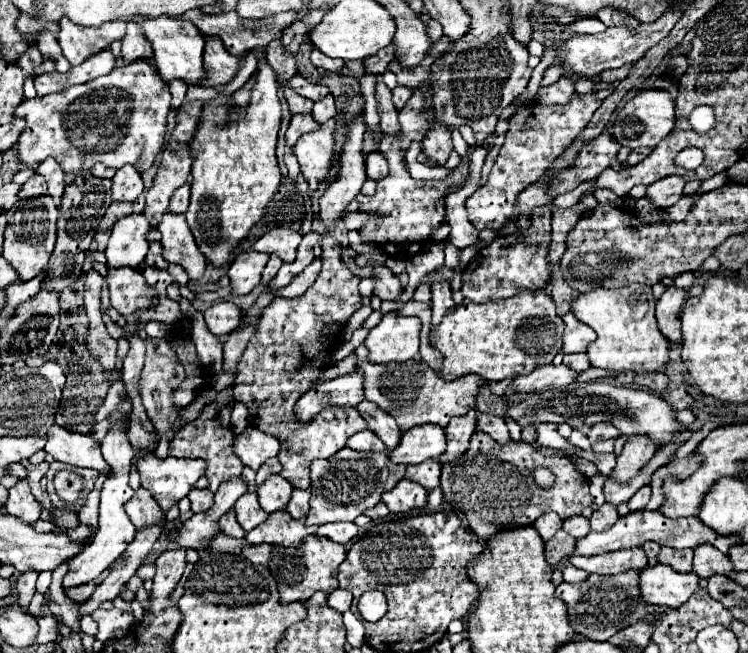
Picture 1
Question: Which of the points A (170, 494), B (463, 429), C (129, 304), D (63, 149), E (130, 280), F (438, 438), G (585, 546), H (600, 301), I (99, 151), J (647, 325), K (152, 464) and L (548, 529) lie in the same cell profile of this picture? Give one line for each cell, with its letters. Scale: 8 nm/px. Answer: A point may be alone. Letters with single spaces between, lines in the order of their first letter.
A K
B
C E
D I
F
G
H J
L

